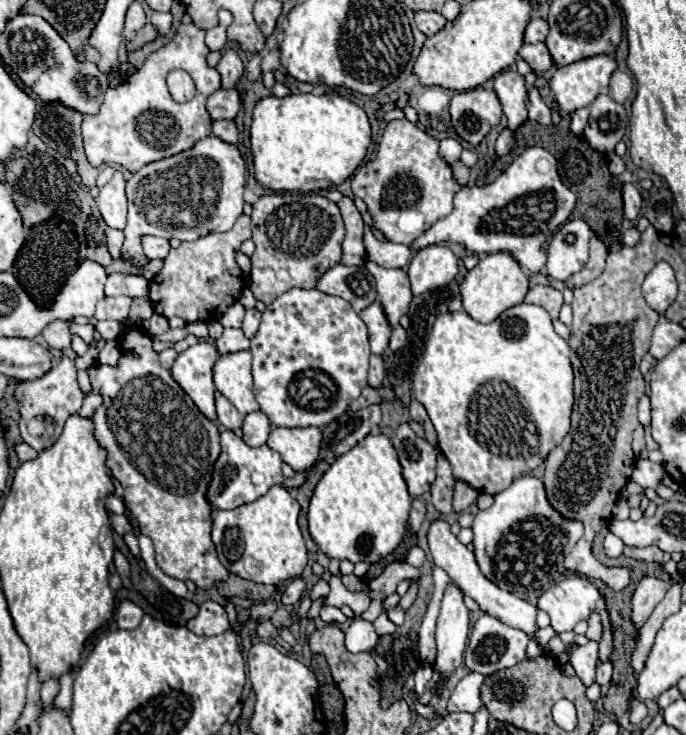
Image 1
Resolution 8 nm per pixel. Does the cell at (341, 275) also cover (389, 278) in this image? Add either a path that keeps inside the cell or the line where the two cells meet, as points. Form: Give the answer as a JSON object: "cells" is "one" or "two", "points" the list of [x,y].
{"cells":"two","points":[[365,266],[366,269],[368,269],[368,271],[374,276],[377,291],[377,300]]}

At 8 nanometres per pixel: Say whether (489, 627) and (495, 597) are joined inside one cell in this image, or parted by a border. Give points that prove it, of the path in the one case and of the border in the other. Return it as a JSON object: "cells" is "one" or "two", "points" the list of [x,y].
{"cells":"two","points":[[481,613],[486,612],[493,615],[495,618],[506,623],[506,625],[521,629],[533,637]]}

